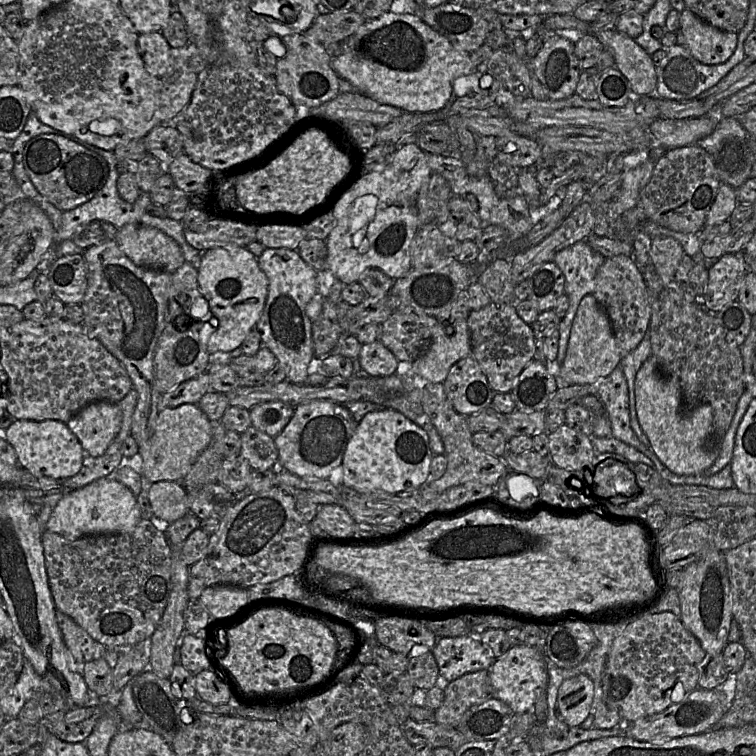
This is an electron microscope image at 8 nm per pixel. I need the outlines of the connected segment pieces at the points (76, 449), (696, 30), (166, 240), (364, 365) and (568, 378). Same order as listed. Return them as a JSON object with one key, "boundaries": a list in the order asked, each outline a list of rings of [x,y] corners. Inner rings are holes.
{"boundaries":[[[[15,420],[6,430],[6,440],[13,447],[22,469],[35,476],[59,481],[75,476],[87,454],[66,423],[57,420]]],[[[688,9],[680,13],[679,21],[684,45],[700,63],[721,64],[734,53],[738,43],[738,33],[719,30]]],[[[128,223],[117,230],[115,241],[136,265],[173,272],[185,258],[180,245],[161,230],[139,223]]],[[[380,340],[363,344],[358,359],[362,373],[370,377],[387,377],[394,374],[399,362]]],[[[585,295],[572,323],[566,356],[557,370],[557,388],[575,384],[597,384],[620,365],[622,356],[605,310],[592,295]]]]}

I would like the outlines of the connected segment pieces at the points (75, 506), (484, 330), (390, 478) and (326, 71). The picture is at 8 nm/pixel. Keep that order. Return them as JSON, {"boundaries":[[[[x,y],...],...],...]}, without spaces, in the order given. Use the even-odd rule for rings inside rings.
{"boundaries":[[[[100,478],[64,495],[52,510],[46,530],[76,540],[87,535],[133,532],[141,519],[137,496],[117,480]]],[[[490,302],[487,306],[471,311],[468,319],[471,353],[477,360],[482,372],[494,392],[511,392],[515,379],[534,360],[535,336],[531,325],[526,324],[517,314],[514,304]]],[[[393,409],[372,411],[358,422],[345,449],[343,485],[359,492],[413,490],[429,481],[432,458],[429,437],[415,422]]],[[[295,34],[264,36],[261,40],[260,66],[275,76],[278,90],[295,106],[316,108],[340,93],[340,79],[334,70],[328,50],[315,38]]]]}

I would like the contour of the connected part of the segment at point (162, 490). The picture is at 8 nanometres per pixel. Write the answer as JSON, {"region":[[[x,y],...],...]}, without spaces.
{"region":[[[181,482],[152,483],[148,497],[154,516],[168,523],[173,523],[190,512],[188,493]]]}

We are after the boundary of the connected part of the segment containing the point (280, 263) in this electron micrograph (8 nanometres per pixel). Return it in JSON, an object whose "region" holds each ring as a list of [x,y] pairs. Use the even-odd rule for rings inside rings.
{"region":[[[266,247],[257,259],[268,278],[265,307],[256,324],[262,346],[266,346],[275,355],[286,373],[287,381],[305,384],[316,364],[312,322],[320,316],[325,299],[317,289],[317,271],[301,258],[298,250]]]}

